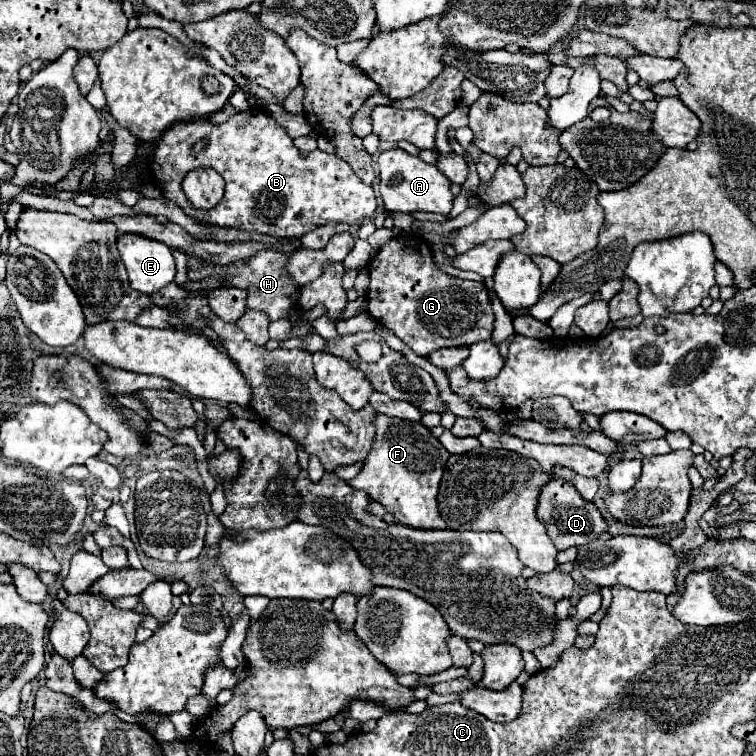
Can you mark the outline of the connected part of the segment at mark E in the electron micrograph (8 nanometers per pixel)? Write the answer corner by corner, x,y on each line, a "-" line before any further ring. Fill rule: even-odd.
136,234
118,236
118,252
128,270
130,286
144,294
154,294
176,276
176,262
166,244

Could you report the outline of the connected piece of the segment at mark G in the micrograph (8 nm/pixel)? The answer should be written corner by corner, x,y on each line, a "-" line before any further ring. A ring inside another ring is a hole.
398,234
372,256
368,272
368,312
382,326
392,330
418,356
428,356
430,352
440,348
462,348
490,340
494,330
494,312
486,286
482,282
470,282
442,272
432,260
432,250
424,238
418,238
416,234

